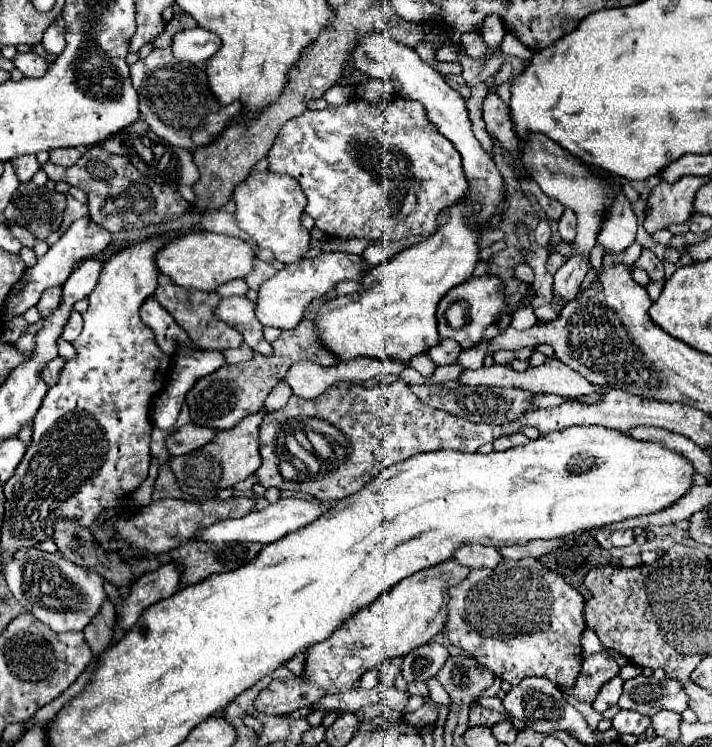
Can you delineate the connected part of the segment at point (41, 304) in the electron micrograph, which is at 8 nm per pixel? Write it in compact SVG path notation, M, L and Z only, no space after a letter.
M50 287L42 293L40 301L38 301L38 309L44 317L48 317L50 313L54 313L54 309L58 309L58 305L62 303L62 287Z

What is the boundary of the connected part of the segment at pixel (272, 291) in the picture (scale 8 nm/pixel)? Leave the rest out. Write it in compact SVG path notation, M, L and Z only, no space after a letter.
M322 253L314 259L286 265L260 287L256 301L256 317L260 319L262 325L278 329L294 329L302 321L310 301L328 295L342 281L362 281L364 275L366 269L362 267L362 257L352 253Z

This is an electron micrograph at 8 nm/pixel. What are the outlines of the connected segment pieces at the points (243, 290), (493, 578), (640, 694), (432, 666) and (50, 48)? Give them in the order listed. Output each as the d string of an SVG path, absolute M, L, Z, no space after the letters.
M234 279L234 281L228 281L228 283L220 285L216 289L216 293L220 297L226 297L226 295L246 295L248 293L248 285L242 279Z
M510 559L502 561L492 569L474 569L460 585L450 587L446 635L452 645L462 647L474 655L476 661L488 667L496 677L518 685L526 677L544 677L568 689L582 671L582 645L580 635L584 633L584 597L570 587L562 575L544 567L538 559Z
M638 675L624 683L624 693L618 705L622 709L634 709L648 717L662 709L682 713L688 709L688 695L686 689L682 689L682 681L674 681L670 677L660 681L654 675Z
M430 641L408 655L402 657L402 677L410 681L426 681L430 675L436 675L438 669L448 659L448 649L436 641Z
M58 15L56 21L50 25L50 29L46 29L44 39L42 39L44 49L46 49L48 53L56 55L56 57L58 57L58 55L64 51L64 47L66 47L64 29L66 29L66 25L64 25L64 21L62 21L62 15Z

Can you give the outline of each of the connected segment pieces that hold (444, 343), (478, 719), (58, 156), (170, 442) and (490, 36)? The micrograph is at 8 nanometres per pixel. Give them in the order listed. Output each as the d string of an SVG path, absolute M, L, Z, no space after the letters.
M442 339L438 345L434 345L434 349L428 349L424 355L430 357L436 365L452 365L456 363L460 351L462 347L454 339Z
M474 703L470 707L470 721L468 721L468 727L476 727L476 725L494 725L498 721L506 719L504 715L496 713L496 711L490 711L478 703Z
M54 149L54 151L50 151L50 161L56 165L62 165L62 167L76 165L80 157L82 157L80 149Z
M186 423L182 431L174 431L166 437L166 449L170 455L186 455L206 443L210 443L218 431L212 431L210 427L200 427L196 423Z
M488 15L486 21L482 23L482 37L490 47L490 51L494 51L500 45L504 35L506 35L506 27L502 25L502 19L498 15Z

